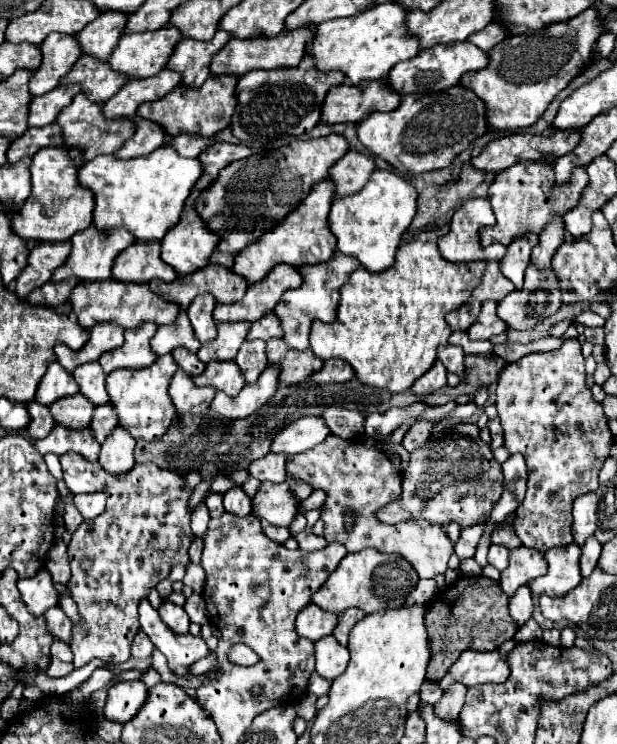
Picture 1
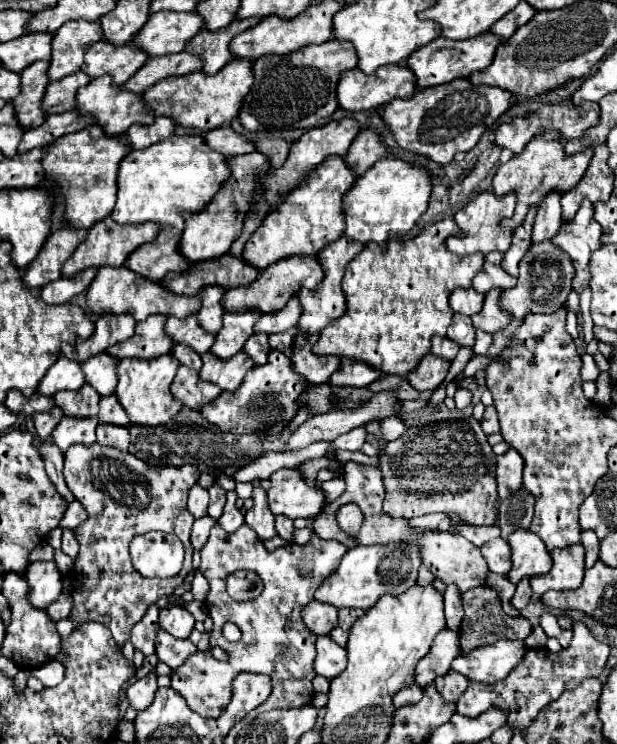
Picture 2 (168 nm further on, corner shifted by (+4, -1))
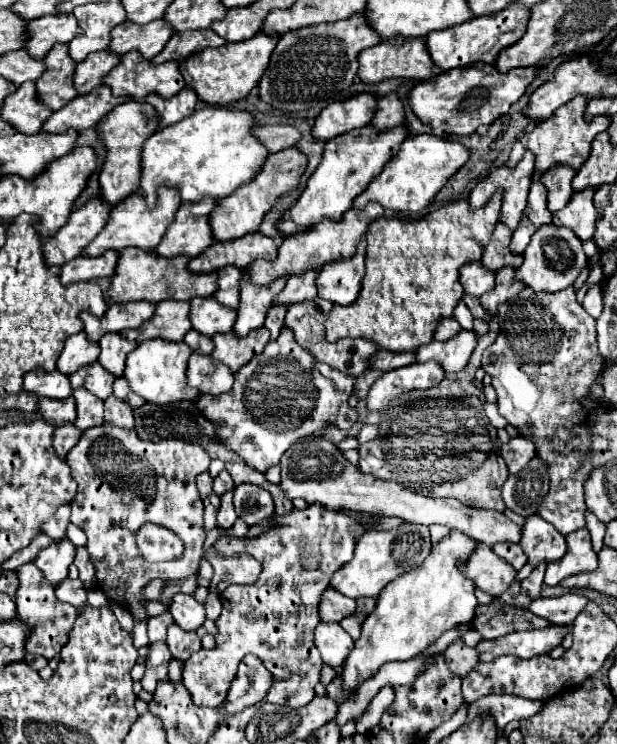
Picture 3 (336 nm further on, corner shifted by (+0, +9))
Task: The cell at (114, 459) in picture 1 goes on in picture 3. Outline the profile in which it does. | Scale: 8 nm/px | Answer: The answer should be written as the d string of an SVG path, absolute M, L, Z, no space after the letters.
M112 395L104 403L106 403L106 411L104 411L106 423L112 423L112 425L118 425L124 429L134 427L134 411L130 405L126 405L126 401Z

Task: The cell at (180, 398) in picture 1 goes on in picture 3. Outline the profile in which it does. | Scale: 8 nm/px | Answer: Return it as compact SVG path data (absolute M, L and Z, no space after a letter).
M192 353L188 367L188 383L200 393L222 395L232 389L234 373L230 373L226 365L218 365L218 361L210 361L210 355Z

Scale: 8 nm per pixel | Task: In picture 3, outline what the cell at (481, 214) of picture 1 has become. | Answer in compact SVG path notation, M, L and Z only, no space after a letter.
M530 151L524 153L522 161L510 169L510 167L498 167L494 169L486 179L482 179L470 193L470 207L478 209L482 207L490 195L502 187L504 199L502 199L502 223L508 225L512 231L518 227L522 211L526 207L528 191L534 181L534 155Z

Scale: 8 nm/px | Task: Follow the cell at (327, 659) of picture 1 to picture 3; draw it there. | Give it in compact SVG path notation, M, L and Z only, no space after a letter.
M320 621L314 631L314 645L320 651L322 659L330 667L340 667L350 655L354 641L344 633L340 623Z

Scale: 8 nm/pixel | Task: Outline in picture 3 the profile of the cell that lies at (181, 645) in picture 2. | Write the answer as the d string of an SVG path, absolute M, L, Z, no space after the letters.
M170 625L166 643L168 643L168 649L174 655L174 659L180 659L180 661L186 661L192 653L196 653L202 647L200 637L194 631L190 631L190 633L182 631L178 625Z

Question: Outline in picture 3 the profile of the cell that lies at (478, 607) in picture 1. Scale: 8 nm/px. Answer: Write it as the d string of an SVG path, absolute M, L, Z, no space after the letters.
M494 599L490 605L478 605L472 621L472 627L482 635L482 639L496 639L514 631L544 629L548 625L550 621L500 599Z

